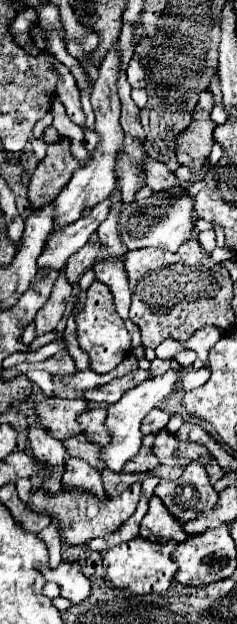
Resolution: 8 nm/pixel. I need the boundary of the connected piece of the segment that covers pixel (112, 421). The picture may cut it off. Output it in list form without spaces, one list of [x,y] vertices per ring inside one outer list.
[[[166,372],[164,376],[156,376],[152,380],[146,380],[142,382],[140,386],[132,388],[130,392],[126,392],[116,404],[110,404],[108,406],[108,418],[106,418],[106,430],[108,430],[108,436],[110,436],[110,442],[102,448],[102,454],[100,454],[100,460],[106,464],[106,470],[112,470],[112,472],[120,472],[122,466],[138,454],[140,450],[140,442],[142,442],[142,432],[140,432],[140,422],[144,420],[144,416],[156,408],[162,400],[168,398],[174,382],[180,378],[180,372]]]

